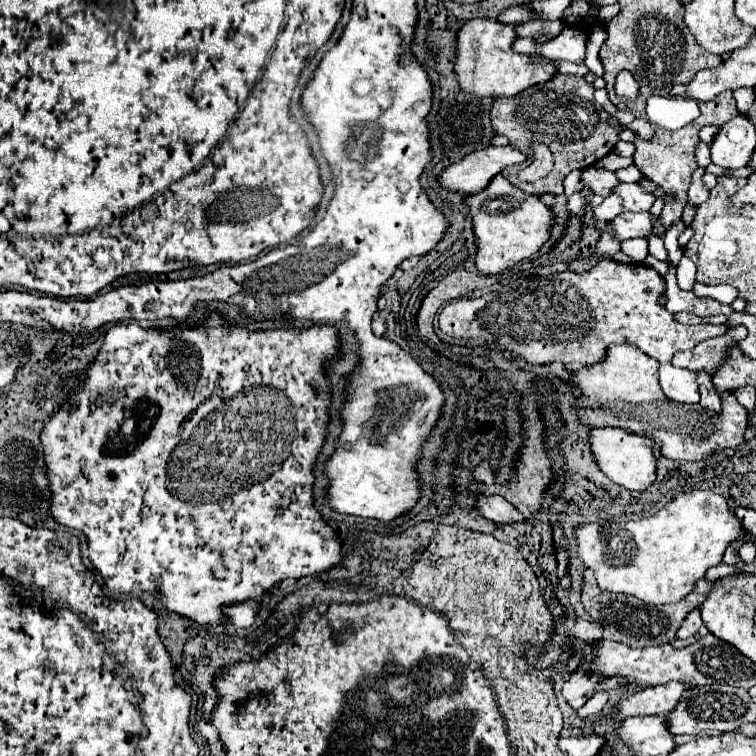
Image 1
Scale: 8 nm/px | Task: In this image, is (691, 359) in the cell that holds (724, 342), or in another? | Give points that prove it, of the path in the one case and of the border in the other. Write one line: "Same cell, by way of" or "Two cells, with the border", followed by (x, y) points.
Same cell, by way of (708, 355)

